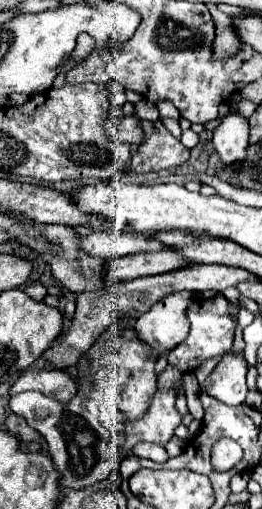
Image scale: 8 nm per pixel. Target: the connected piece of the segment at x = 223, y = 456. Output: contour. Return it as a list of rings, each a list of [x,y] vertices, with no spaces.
[[[220,439],[212,449],[212,465],[218,471],[228,471],[242,459],[242,449],[232,439]]]

